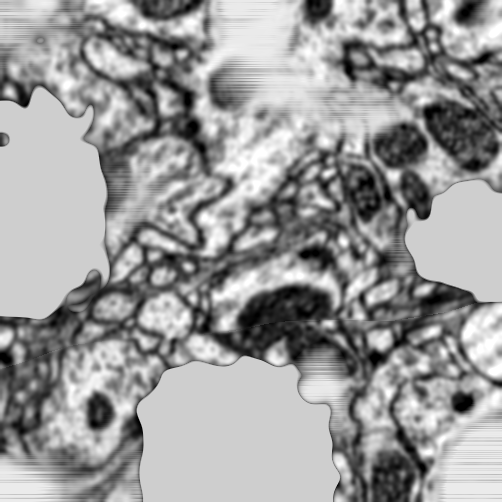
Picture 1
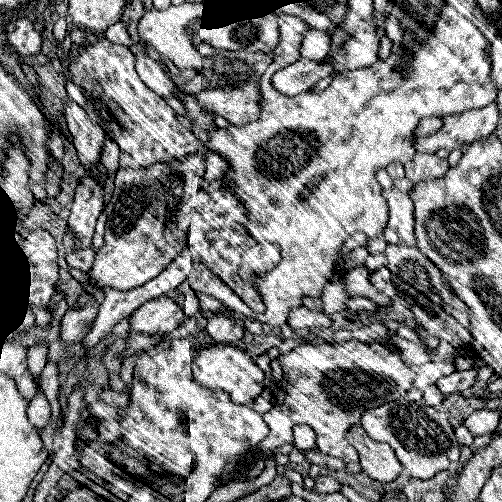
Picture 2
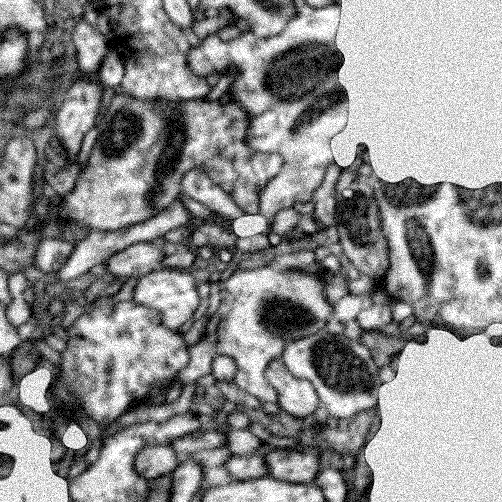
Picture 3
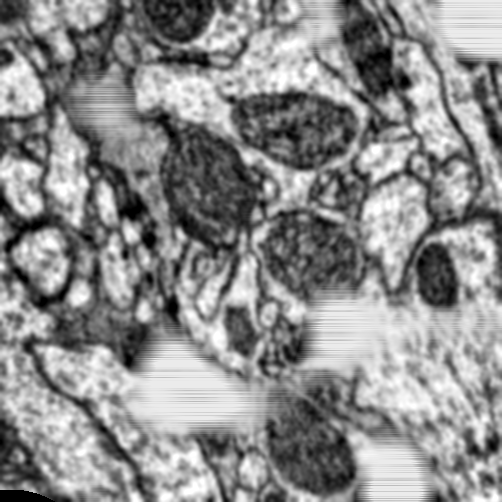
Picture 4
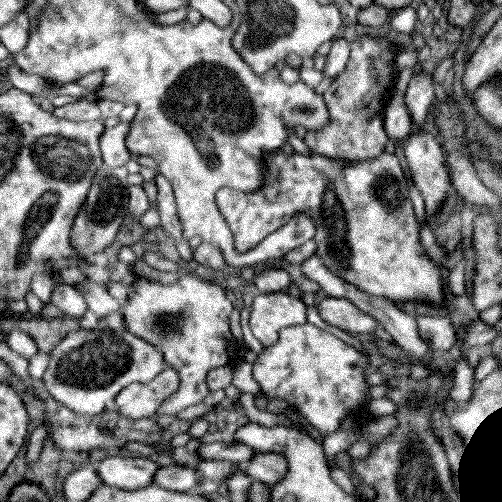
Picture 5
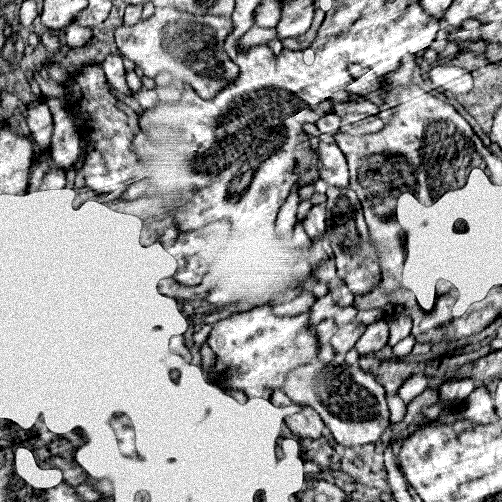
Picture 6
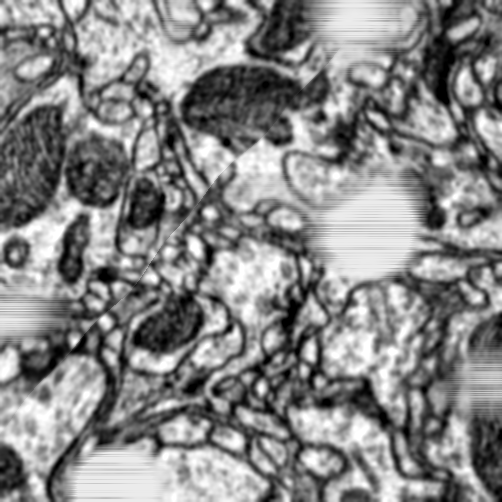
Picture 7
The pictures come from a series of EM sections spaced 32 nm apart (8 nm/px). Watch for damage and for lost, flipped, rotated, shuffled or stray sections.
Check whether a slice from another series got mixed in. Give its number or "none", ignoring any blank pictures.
4

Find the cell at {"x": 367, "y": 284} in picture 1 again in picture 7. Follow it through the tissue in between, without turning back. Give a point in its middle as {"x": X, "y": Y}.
{"x": 169, "y": 272}

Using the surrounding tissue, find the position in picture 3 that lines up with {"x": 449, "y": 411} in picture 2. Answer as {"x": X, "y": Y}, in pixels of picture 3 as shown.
{"x": 372, "y": 347}

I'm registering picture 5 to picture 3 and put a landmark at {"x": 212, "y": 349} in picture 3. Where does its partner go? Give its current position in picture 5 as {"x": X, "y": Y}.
{"x": 232, "y": 364}

